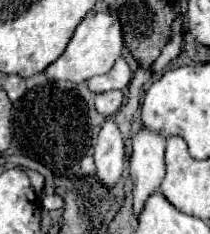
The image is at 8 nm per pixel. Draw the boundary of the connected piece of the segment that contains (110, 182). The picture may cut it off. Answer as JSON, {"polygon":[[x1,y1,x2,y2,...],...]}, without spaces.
{"polygon":[[108,118,98,132,94,162,94,180,112,190,118,184,124,170,124,140,114,118]]}

